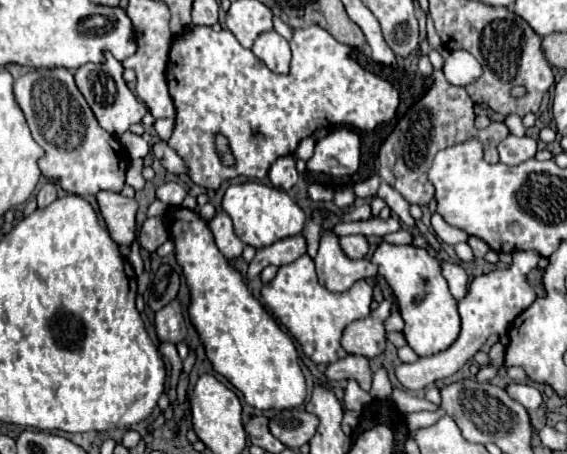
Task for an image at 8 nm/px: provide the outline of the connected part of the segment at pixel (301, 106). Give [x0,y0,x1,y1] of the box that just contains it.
[167,25,399,191]

